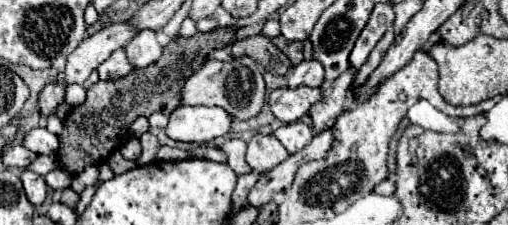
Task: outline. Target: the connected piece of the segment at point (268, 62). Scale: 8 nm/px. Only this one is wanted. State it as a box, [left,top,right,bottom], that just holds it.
[231,36,291,74]

